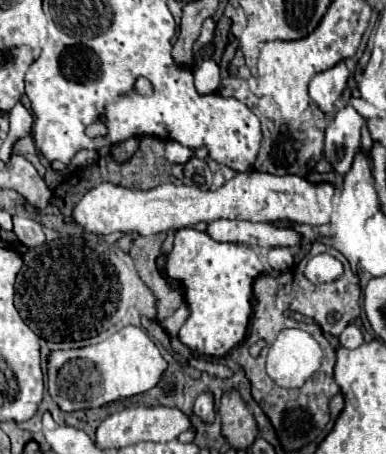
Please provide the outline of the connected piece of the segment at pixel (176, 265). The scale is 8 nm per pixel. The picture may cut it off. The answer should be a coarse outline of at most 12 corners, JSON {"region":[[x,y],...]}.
{"region":[[175,233],[165,273],[185,283],[179,331],[197,353],[223,357],[245,339],[251,247]]}

